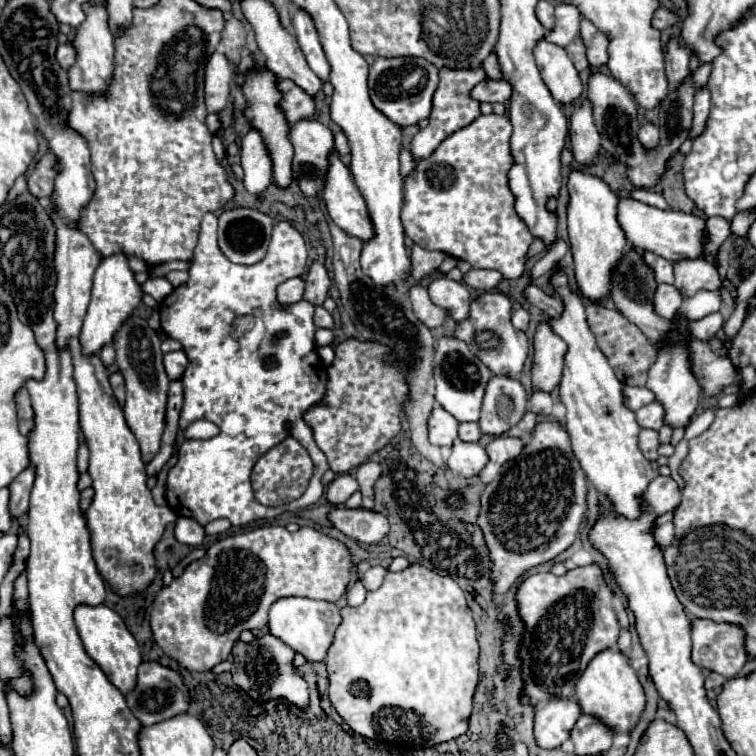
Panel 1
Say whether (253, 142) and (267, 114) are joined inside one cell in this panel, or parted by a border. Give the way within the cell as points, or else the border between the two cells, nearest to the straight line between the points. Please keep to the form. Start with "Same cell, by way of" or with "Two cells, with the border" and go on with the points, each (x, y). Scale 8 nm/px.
Two cells, with the border (249, 127), (257, 128), (263, 135), (265, 144), (269, 147), (269, 152), (273, 159), (274, 183)

